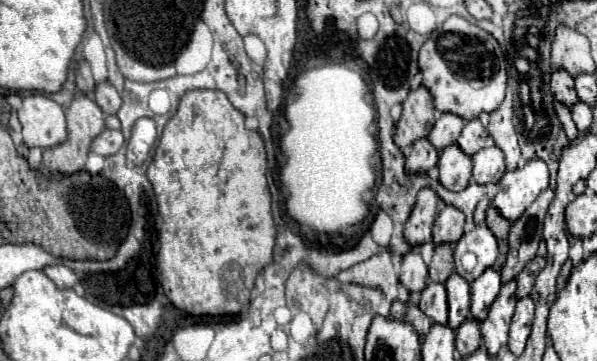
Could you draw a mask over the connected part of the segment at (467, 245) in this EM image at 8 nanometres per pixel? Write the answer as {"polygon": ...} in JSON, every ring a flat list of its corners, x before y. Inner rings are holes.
{"polygon":[[486,223,476,225,470,233,464,233,462,239,454,245,454,261,456,261,456,273,462,275,468,281,474,281,476,277,480,277,488,267,494,265,498,257,498,243,496,237,492,235,492,231,486,227],[464,253,474,253,476,255,476,267,472,273,466,273,460,267,460,257]]}

